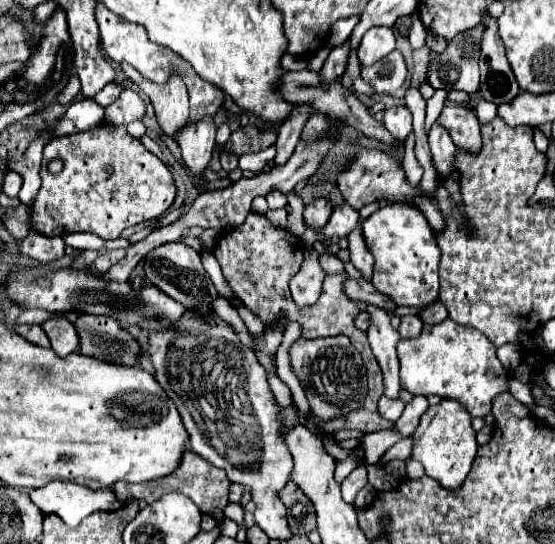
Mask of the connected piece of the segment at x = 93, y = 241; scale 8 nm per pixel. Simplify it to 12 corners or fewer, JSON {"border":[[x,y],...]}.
{"border":[[96,234],[62,236],[65,254],[76,250],[102,250],[104,240]]}

